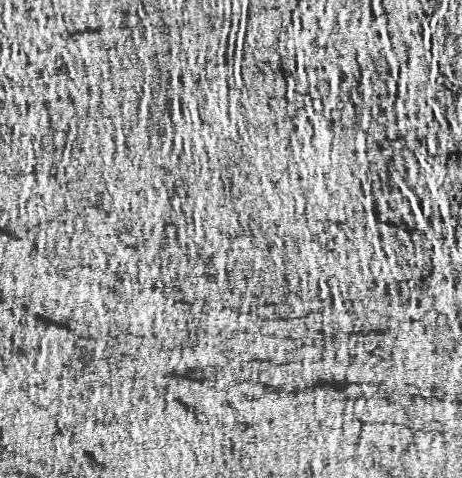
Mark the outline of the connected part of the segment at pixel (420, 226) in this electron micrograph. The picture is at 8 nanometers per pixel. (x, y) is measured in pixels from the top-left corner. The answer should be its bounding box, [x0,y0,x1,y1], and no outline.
[371,172,428,232]

